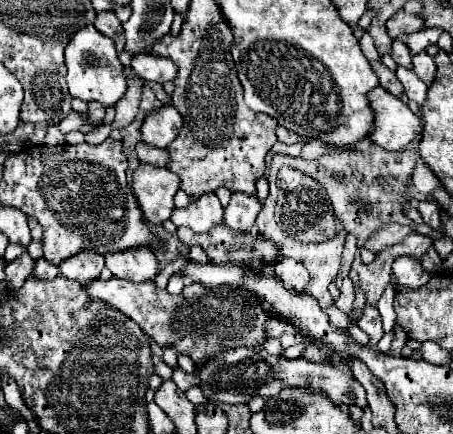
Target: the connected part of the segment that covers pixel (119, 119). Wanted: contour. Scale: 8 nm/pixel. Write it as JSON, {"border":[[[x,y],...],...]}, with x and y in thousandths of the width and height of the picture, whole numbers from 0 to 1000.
{"border":[[[291,166],[291,175],[283,180],[283,212],[256,240],[256,276],[247,295],[278,295],[296,276],[296,267],[305,263],[309,226],[313,226],[313,203],[318,203],[318,189]]]}

